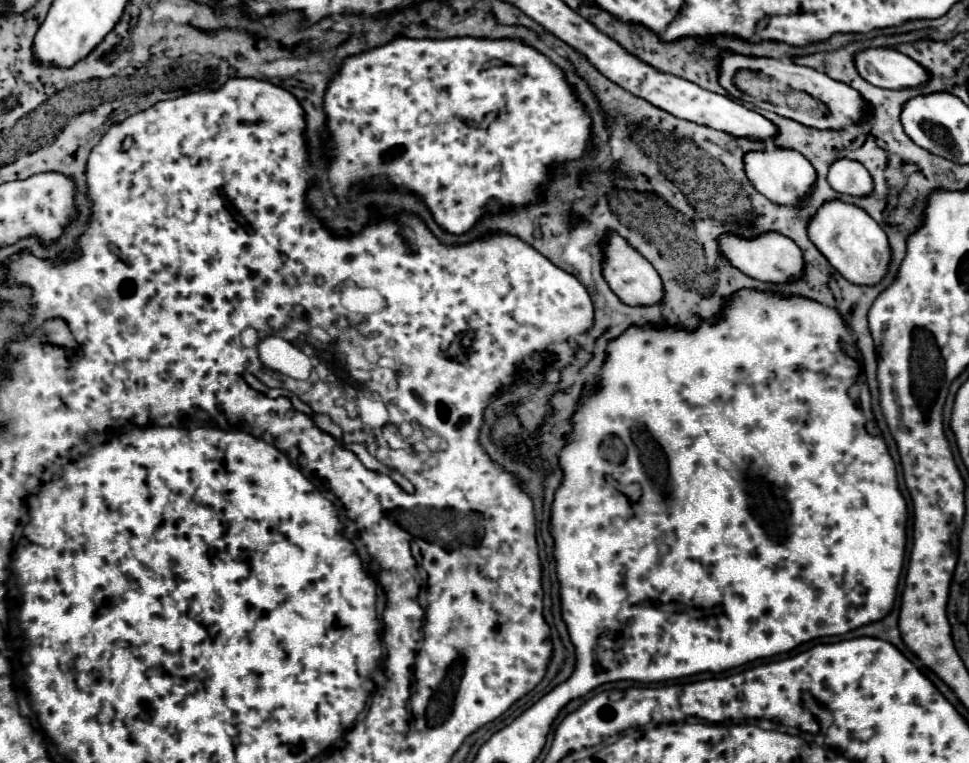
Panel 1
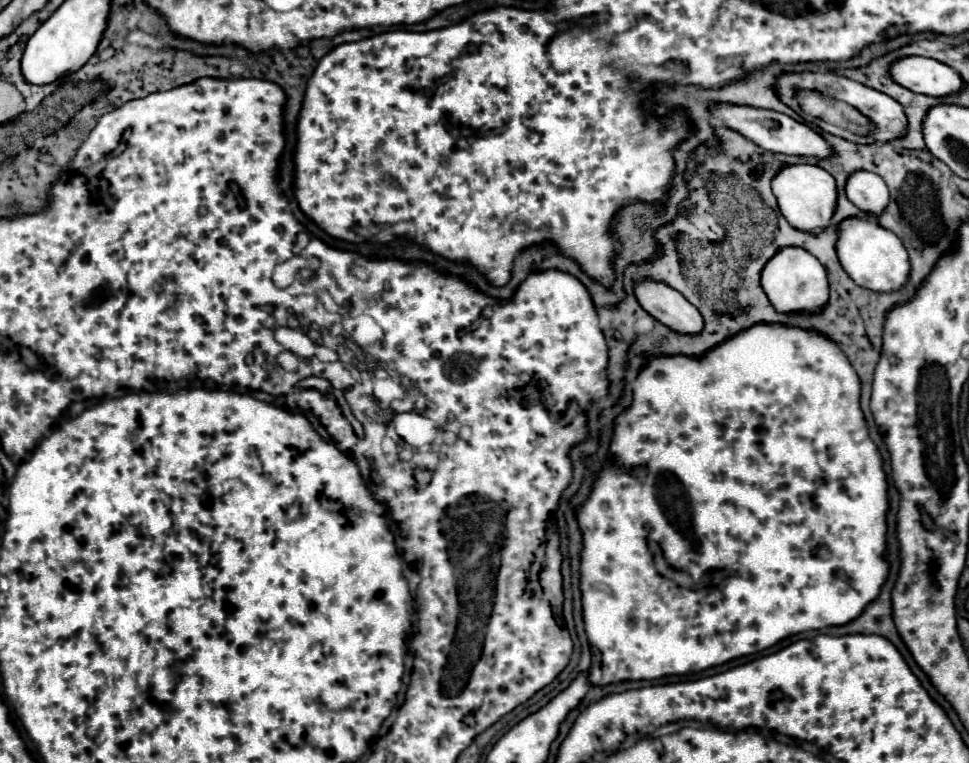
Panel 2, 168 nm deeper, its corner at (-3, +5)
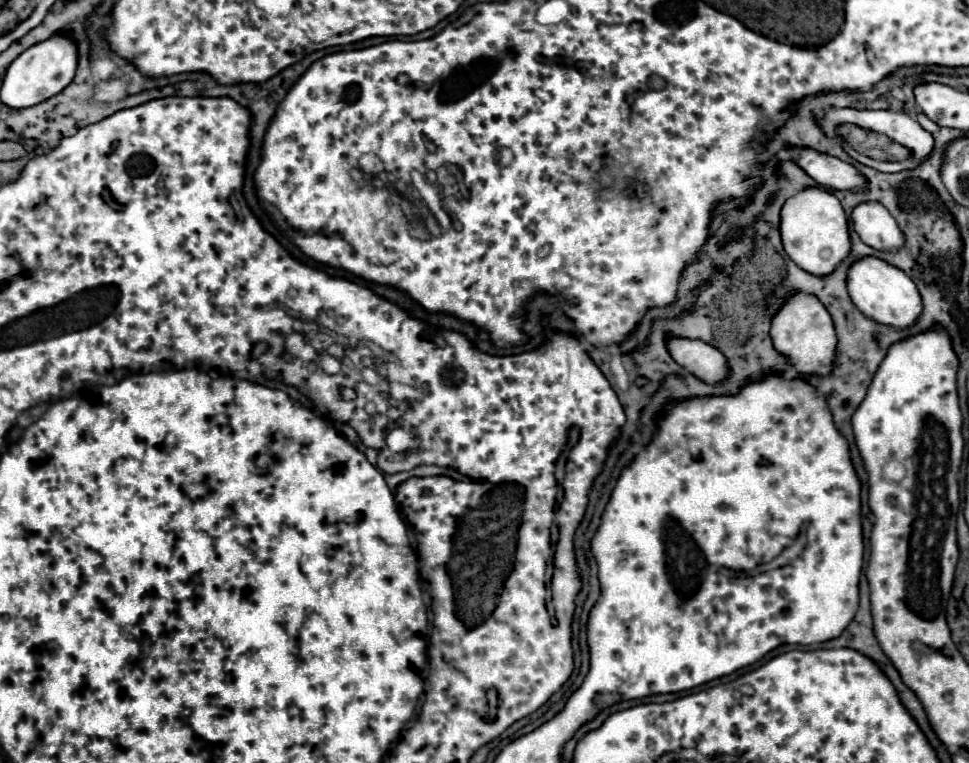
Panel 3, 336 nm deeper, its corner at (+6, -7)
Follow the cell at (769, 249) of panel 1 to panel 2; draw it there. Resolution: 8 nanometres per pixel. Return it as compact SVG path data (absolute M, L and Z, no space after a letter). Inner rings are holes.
M782 248L766 266L762 272L762 288L772 302L774 310L780 314L816 314L820 312L828 302L828 278L824 266L806 250L802 248Z

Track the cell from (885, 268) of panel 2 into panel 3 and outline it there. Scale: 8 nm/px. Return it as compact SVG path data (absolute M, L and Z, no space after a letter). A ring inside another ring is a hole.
M863 256L855 260L847 270L847 292L853 300L853 304L869 318L881 324L891 324L897 328L911 326L917 316L921 314L921 296L917 292L917 286L913 280L897 266L891 266L889 262L875 258L875 256Z

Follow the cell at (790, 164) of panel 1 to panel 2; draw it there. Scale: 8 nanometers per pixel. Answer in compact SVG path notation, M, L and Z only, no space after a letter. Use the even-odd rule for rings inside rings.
M812 164L786 166L772 180L772 192L778 198L778 206L784 218L788 220L788 224L808 234L822 234L822 230L832 220L834 210L838 206L838 188L834 178L820 166L812 166Z

